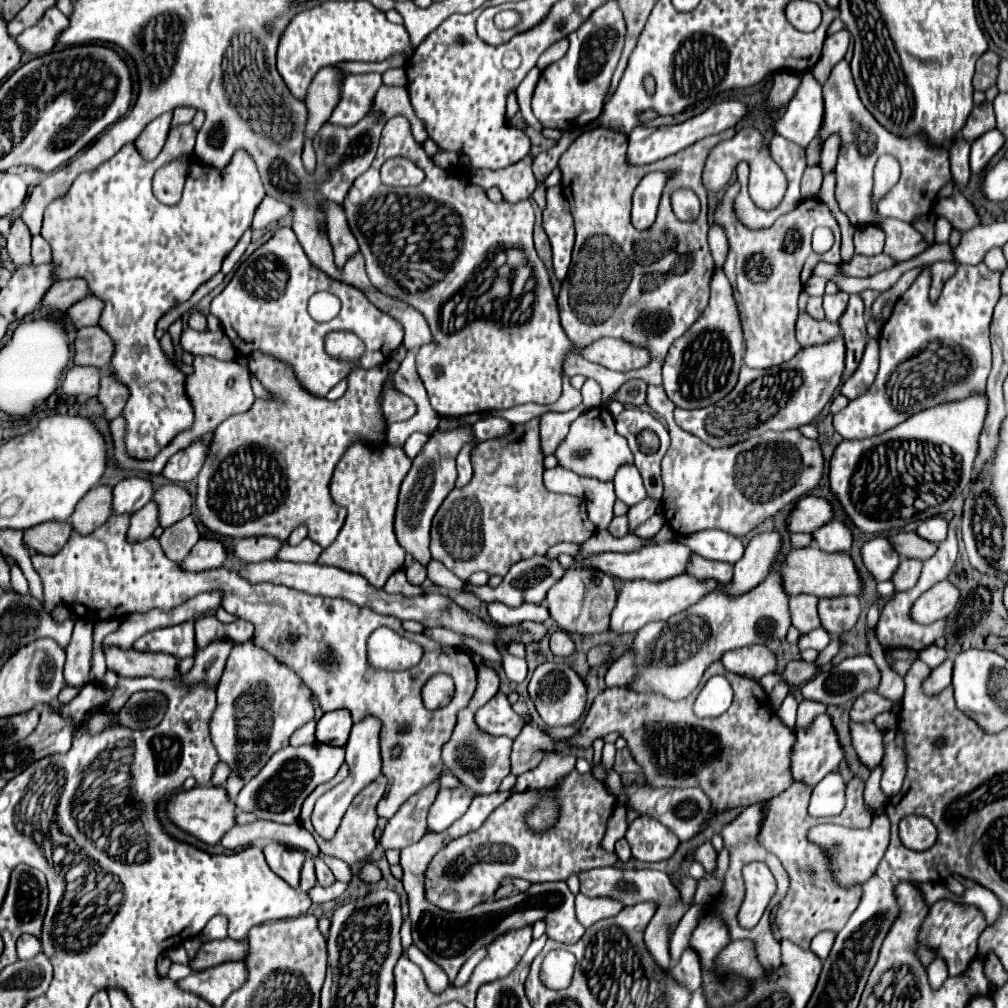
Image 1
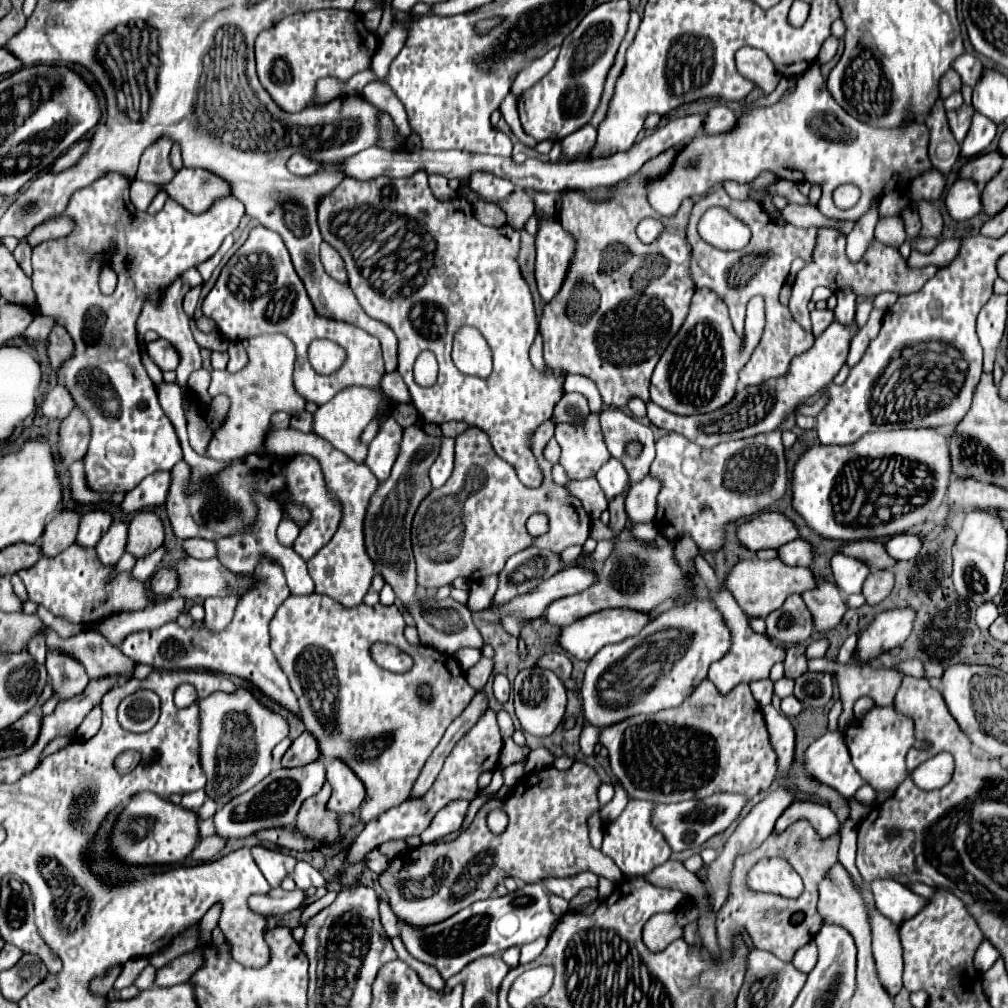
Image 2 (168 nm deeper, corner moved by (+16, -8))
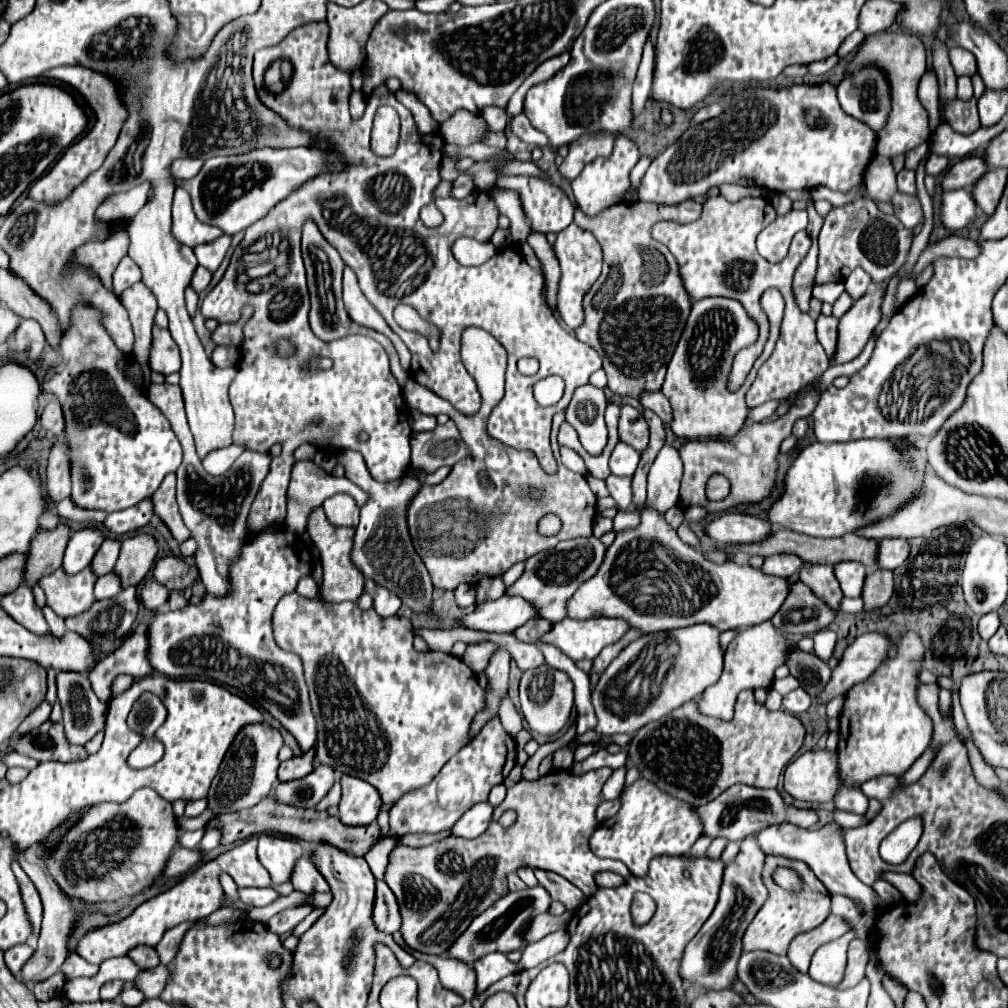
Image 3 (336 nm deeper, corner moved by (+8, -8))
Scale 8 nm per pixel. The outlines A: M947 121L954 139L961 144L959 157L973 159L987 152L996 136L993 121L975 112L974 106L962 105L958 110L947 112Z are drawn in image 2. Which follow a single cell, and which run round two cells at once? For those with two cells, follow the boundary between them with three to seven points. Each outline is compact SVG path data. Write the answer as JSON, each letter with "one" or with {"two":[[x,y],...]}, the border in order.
{"A":{"two":[[975,112],[971,118],[969,129],[961,143]]}}

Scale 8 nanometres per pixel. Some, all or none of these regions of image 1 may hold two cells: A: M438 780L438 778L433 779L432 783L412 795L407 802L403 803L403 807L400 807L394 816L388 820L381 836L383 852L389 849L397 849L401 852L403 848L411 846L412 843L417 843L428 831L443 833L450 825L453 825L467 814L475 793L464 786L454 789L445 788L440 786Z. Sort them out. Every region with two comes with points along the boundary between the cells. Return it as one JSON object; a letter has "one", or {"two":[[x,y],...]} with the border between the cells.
{"A":{"two":[[441,786],[427,810],[426,828],[428,830]]}}

